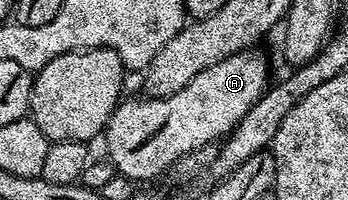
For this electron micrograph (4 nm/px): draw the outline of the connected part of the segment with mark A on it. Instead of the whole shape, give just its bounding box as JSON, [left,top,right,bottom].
[103,49,270,181]

